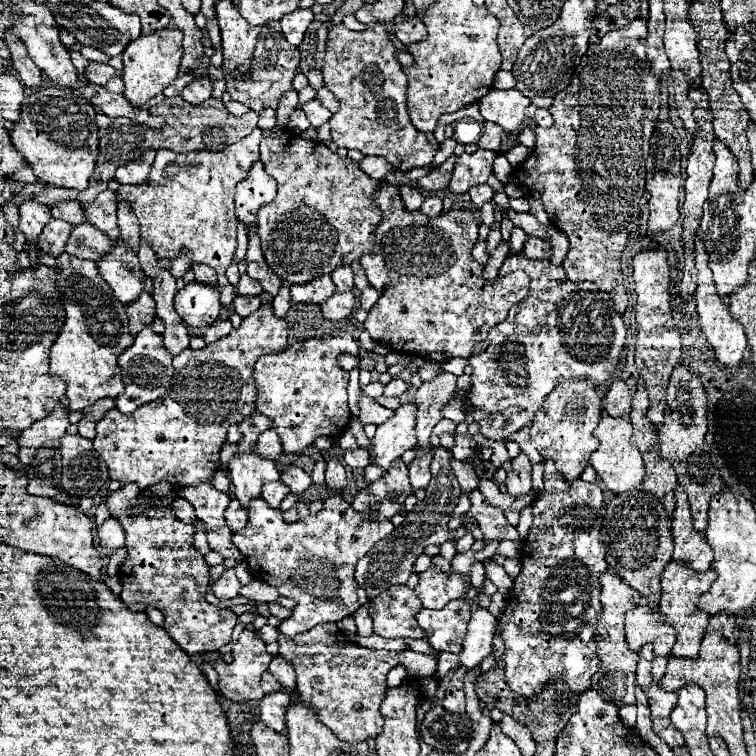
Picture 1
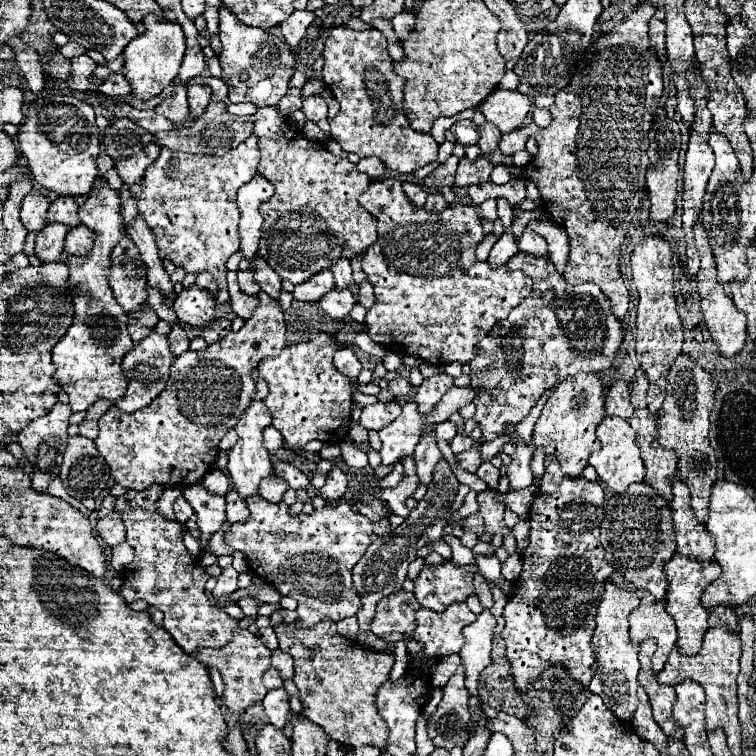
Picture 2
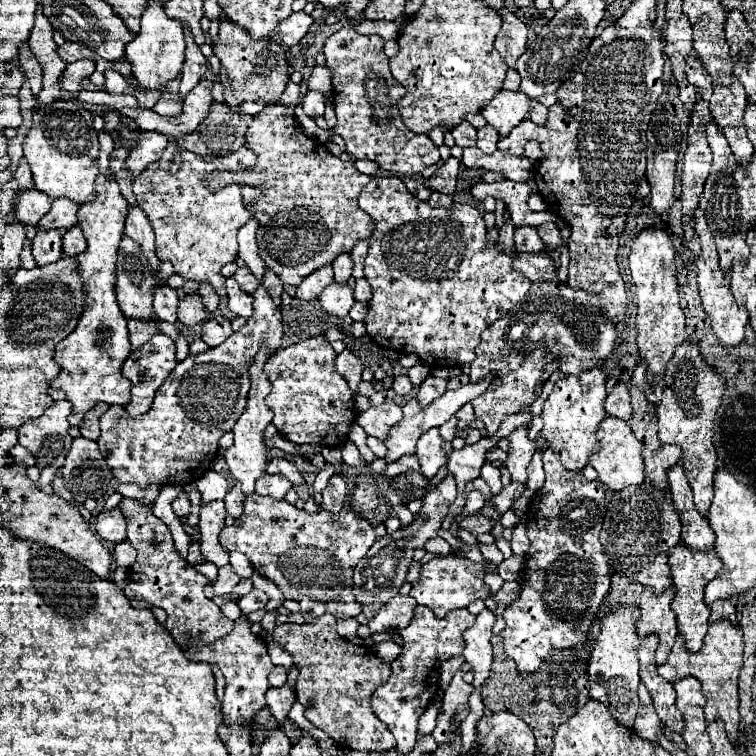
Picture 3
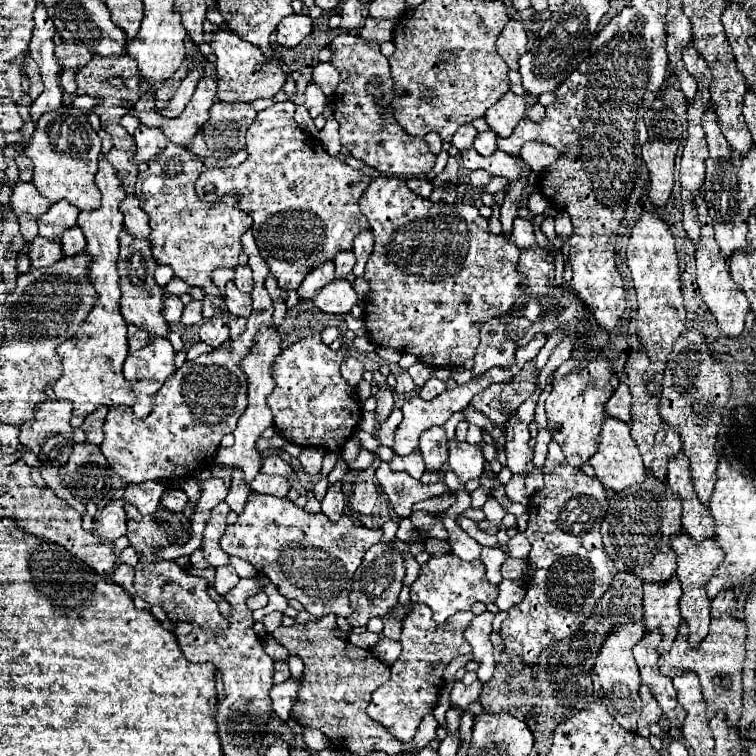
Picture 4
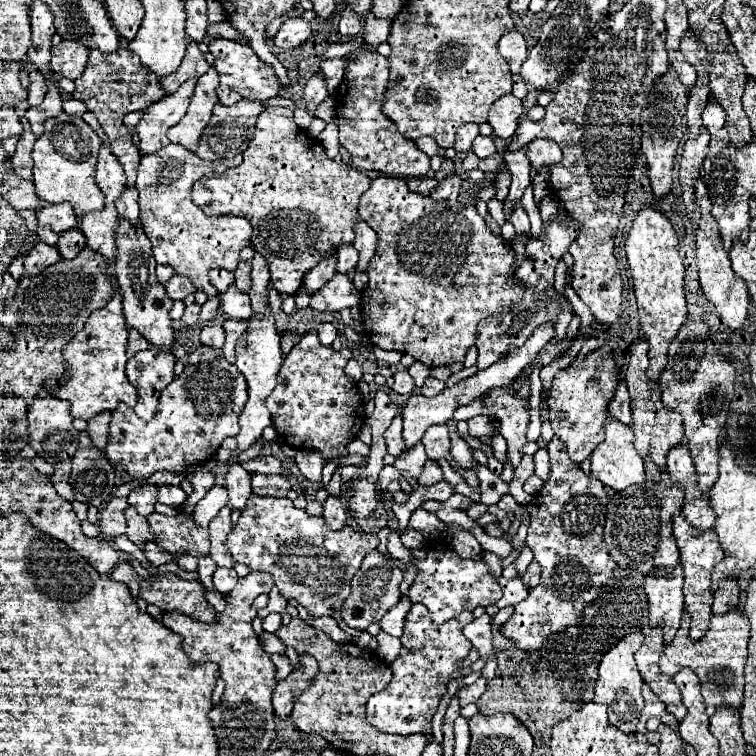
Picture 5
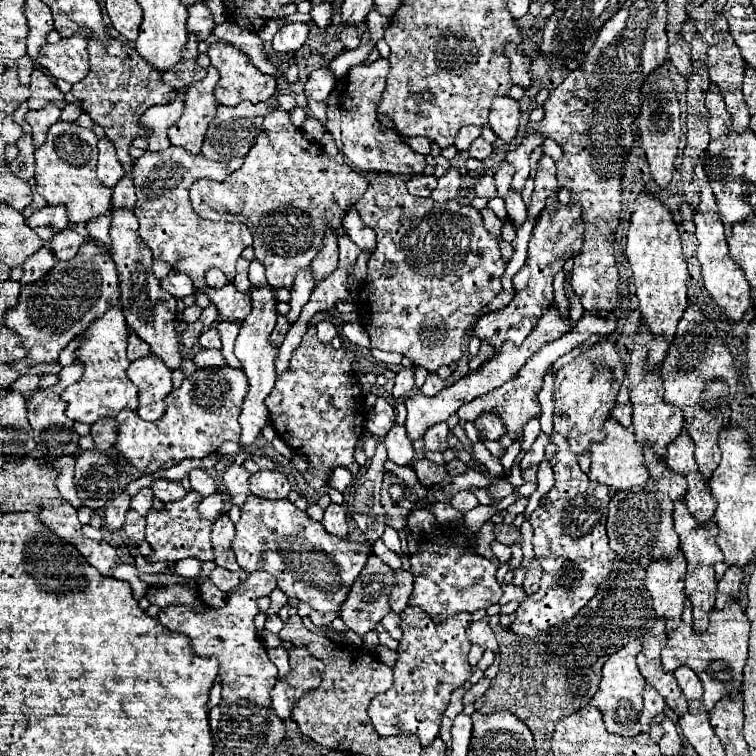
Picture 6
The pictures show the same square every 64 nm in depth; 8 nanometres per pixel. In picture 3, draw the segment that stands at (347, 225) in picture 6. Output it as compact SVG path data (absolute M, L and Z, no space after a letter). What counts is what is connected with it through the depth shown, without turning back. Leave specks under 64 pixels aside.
M360 240L354 250L352 250L352 260L354 260L354 270L352 270L352 278L362 278L362 266L364 266L364 258L368 254L368 242Z

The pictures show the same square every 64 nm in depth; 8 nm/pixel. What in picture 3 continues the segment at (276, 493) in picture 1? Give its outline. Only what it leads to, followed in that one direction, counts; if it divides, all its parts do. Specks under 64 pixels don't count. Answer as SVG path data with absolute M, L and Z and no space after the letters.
M264 474L260 480L256 480L256 492L264 496L272 496L272 498L284 498L290 488L292 484L284 476Z

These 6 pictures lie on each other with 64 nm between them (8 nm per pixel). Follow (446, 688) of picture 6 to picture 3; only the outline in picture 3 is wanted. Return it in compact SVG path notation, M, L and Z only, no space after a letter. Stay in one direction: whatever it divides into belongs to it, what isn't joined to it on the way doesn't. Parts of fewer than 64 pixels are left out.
M416 606L412 622L404 630L400 630L400 636L404 640L402 654L392 662L392 676L388 678L388 682L382 684L370 700L374 716L382 720L394 734L398 742L396 750L400 754L408 754L414 748L418 718L424 714L438 692L438 668L452 656L462 654L466 646L462 632L474 624L474 618L476 616L464 608L450 612L444 620L436 620L436 616L432 616L428 608Z

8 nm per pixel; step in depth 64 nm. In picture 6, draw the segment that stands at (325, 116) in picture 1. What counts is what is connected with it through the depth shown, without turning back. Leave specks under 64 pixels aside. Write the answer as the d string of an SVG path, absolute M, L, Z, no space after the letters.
M320 68L310 74L308 82L304 84L304 94L306 94L306 98L322 102L328 98L328 94L334 90L334 86L336 86L336 76L332 74L332 70Z

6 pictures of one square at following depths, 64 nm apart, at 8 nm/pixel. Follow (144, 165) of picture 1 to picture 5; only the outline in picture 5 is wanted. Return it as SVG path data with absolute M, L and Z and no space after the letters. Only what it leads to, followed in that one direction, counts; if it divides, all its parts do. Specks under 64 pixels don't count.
M196 80L184 82L164 102L160 100L160 104L152 104L150 108L144 110L144 114L136 126L136 134L140 136L140 150L144 154L154 154L170 144L166 130L170 126L174 126L186 114L194 84L196 84Z

